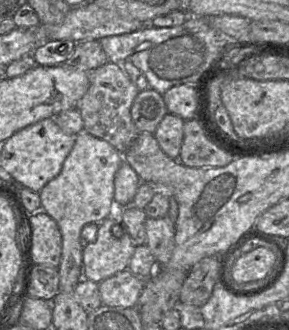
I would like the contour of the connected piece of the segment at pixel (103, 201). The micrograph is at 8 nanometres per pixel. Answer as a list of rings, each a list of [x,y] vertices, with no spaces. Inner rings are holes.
[[[83,131],[76,135],[75,144],[61,172],[39,192],[42,210],[56,221],[62,236],[58,267],[61,293],[73,293],[83,279],[83,247],[80,243],[83,227],[89,223],[100,223],[116,213],[114,179],[123,161],[123,155],[107,141]]]

